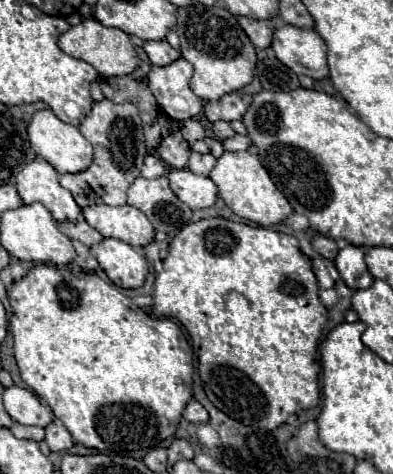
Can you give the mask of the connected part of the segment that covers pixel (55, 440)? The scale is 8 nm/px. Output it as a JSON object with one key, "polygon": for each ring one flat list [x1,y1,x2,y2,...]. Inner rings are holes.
{"polygon":[[52,422,46,426,46,442,52,452,66,452,74,446,70,432,60,422]]}

